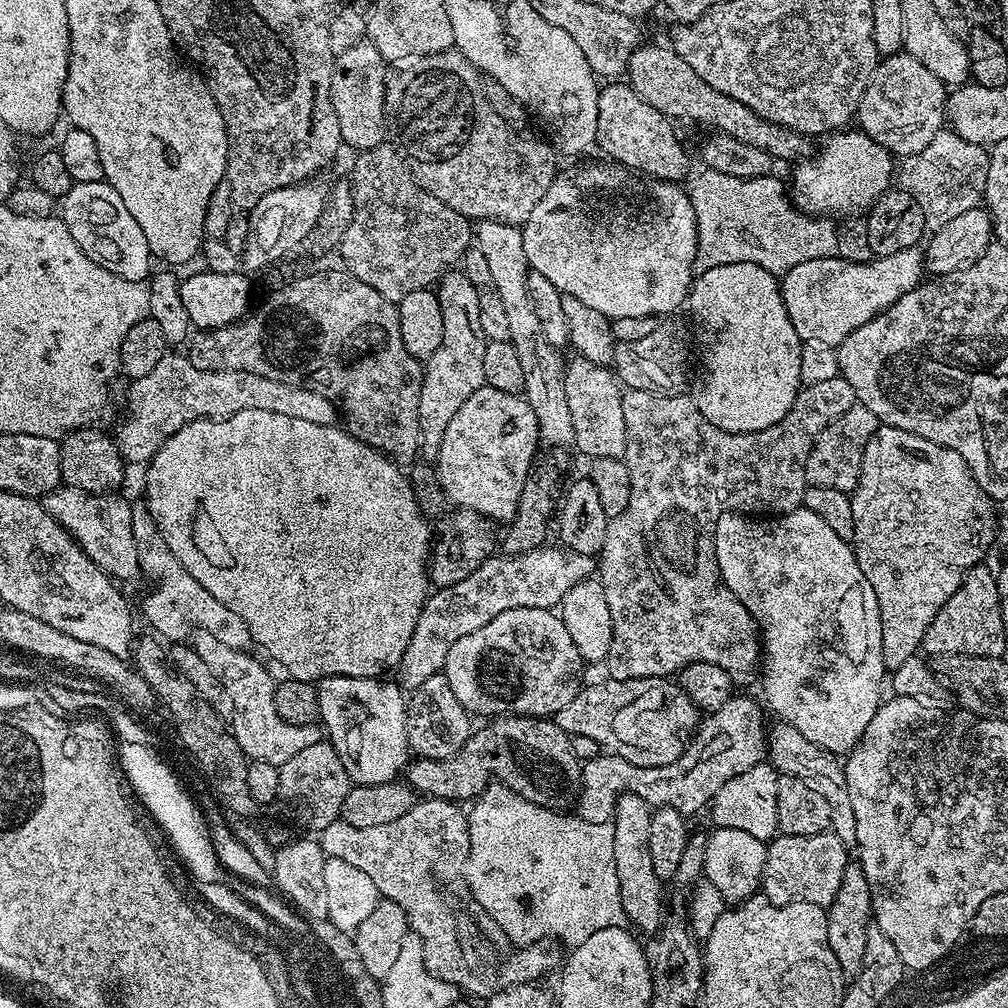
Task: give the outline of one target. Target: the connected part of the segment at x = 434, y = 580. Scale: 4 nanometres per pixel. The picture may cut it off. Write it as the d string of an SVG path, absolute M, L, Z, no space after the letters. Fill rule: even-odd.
M453 507L439 517L434 524L434 539L430 553L431 583L436 588L449 588L458 582L462 582L462 578L474 574L474 570L478 570L478 566L482 566L482 562L486 562L497 551L498 532L495 532L492 528L495 528L493 521L469 508Z

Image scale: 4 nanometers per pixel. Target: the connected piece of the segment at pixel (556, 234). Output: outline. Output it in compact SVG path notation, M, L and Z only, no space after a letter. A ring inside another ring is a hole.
M615 162L603 163L592 164L589 168L580 168L573 176L557 175L550 190L546 190L542 202L538 202L538 206L534 206L534 210L530 210L530 218L522 225L524 235L522 246L525 248L528 267L531 271L543 274L545 278L550 278L550 282L554 282L556 289L563 295L573 296L586 302L586 306L598 310L598 314L608 317L611 321L618 318L638 318L639 316L663 317L663 312L672 312L679 304L681 307L687 301L694 279L692 267L695 269L698 264L696 259L698 226L696 225L692 197L685 189L683 192L677 183L655 178L641 178Z

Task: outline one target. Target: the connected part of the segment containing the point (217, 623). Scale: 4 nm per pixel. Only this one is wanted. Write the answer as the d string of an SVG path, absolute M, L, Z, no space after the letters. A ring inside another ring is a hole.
M147 503L132 504L132 529L134 542L138 546L139 575L144 575L152 583L152 589L144 600L144 616L153 628L149 628L153 633L159 634L168 642L184 642L196 629L209 632L214 638L218 638L218 642L224 642L231 648L248 650L253 647L254 641L246 622L242 622L242 618L238 618L234 610L218 602L218 598L214 598L214 594L210 594L206 586L201 586L195 578L186 574L182 562L178 562L170 546L166 546L154 518L148 513Z

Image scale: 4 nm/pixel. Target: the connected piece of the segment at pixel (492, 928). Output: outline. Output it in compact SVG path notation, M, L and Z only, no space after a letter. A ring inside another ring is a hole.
M424 798L413 803L412 808L406 810L406 814L402 814L402 818L397 818L395 822L359 828L338 819L326 826L319 833L318 839L325 857L333 856L342 862L350 862L350 866L358 866L358 870L362 870L362 874L367 874L370 882L374 882L383 899L393 900L398 902L398 906L402 906L409 929L422 942L424 967L436 979L443 980L461 993L475 998L487 998L493 996L498 989L508 988L512 984L539 981L539 976L546 975L552 967L555 969L561 963L562 952L560 956L561 949L552 942L537 942L521 948L514 946L498 926L498 922L494 922L474 898L464 877L470 834L465 809L460 808L463 807L459 803L450 800Z

